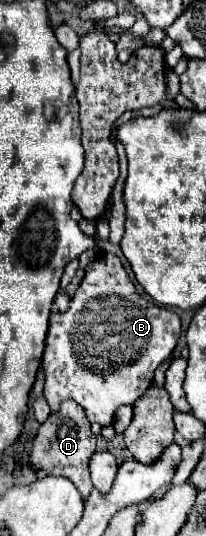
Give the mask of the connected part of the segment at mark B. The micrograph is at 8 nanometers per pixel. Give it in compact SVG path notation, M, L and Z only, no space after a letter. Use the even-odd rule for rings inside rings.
M105 252L103 256L97 256L93 262L87 264L85 276L75 296L71 298L71 308L63 314L51 314L49 320L49 332L43 352L43 372L45 398L51 410L57 410L63 400L71 398L85 408L89 422L109 426L119 406L133 404L153 384L153 372L171 356L179 336L181 320L173 310L159 308L157 304L145 300L129 280L129 274L115 254Z

